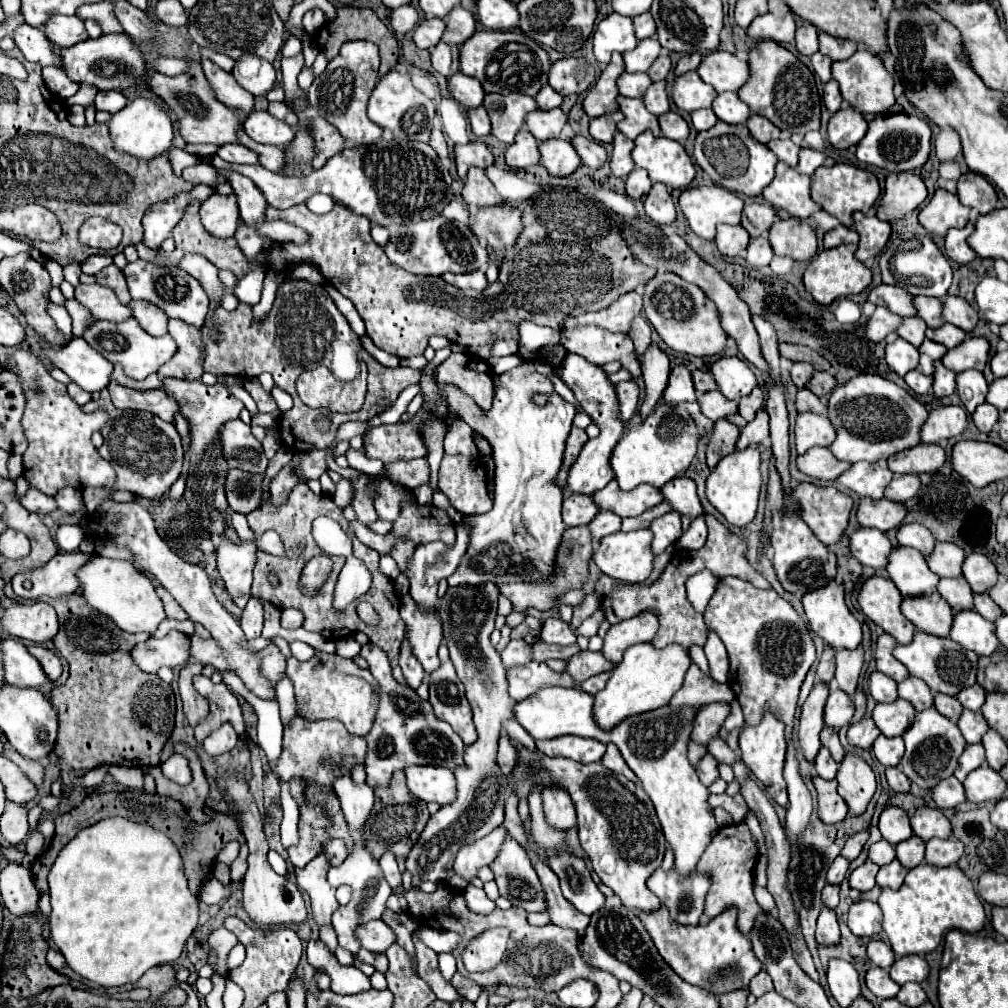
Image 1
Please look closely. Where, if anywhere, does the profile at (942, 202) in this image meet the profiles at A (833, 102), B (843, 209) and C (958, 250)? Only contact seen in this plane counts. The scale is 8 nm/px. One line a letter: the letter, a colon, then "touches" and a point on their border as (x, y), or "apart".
A: apart
B: apart
C: touches (959, 227)

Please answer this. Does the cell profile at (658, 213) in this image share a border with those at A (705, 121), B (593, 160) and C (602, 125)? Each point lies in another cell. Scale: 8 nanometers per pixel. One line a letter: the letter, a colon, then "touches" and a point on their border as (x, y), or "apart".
A: apart
B: apart
C: apart

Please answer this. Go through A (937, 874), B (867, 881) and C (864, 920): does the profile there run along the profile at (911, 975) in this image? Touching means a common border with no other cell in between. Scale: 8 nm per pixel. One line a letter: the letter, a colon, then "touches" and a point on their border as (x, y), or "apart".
A: touches (910, 953)
B: apart
C: apart

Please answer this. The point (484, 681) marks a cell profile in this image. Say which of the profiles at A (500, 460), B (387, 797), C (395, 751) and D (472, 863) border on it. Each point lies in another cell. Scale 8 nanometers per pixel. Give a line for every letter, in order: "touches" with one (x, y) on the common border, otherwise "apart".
A: touches (476, 584)
B: touches (419, 837)
C: touches (461, 758)
D: touches (469, 843)

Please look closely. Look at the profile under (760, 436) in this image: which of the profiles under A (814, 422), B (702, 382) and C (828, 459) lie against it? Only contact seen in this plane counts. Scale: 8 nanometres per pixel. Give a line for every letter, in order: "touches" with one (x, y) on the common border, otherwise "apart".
A: apart
B: apart
C: apart

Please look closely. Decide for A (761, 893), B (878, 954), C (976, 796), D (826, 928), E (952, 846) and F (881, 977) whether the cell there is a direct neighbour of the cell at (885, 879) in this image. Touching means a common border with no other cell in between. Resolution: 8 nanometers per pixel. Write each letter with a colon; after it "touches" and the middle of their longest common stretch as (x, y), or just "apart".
A: apart
B: apart
C: apart
D: apart
E: apart
F: apart

